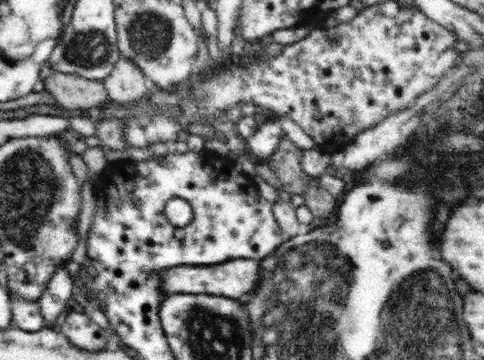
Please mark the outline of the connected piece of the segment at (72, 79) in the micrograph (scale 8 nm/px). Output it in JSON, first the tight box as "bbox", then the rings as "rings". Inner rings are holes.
{"bbox":[42,72,109,109],"rings":[[[52,72],[42,81],[42,88],[49,91],[57,105],[67,109],[102,107],[109,100],[103,80],[91,80],[77,74]]]}

